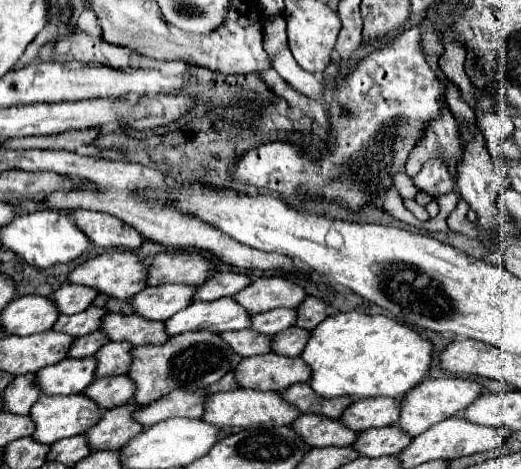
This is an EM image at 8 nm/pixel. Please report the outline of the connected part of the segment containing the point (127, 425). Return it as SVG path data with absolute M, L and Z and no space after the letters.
M127 403L115 409L107 409L103 419L87 431L91 451L105 451L105 449L119 449L123 443L131 441L133 435L139 435L145 427L131 419L131 411L141 407L139 403Z

